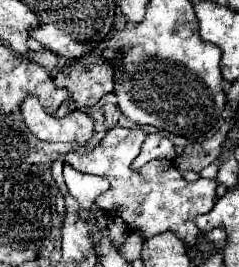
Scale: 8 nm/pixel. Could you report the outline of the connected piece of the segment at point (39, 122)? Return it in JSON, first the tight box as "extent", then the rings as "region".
{"extent":[21,96,93,144],"region":[[[27,96],[21,102],[21,116],[27,128],[39,138],[47,142],[79,142],[87,144],[93,132],[93,120],[81,112],[69,112],[65,118],[57,118],[45,114],[37,96]]]}

